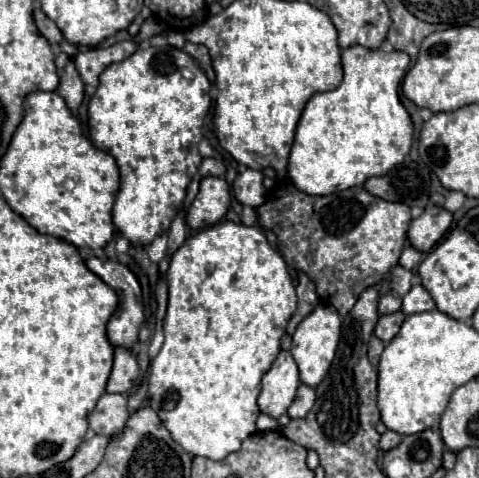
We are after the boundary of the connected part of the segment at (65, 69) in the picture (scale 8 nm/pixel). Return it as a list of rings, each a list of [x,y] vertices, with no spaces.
[[[59,54],[57,60],[57,72],[59,72],[59,86],[57,86],[57,94],[63,96],[65,104],[69,106],[71,112],[77,112],[81,100],[83,100],[83,80],[75,70],[73,58],[67,54]]]

